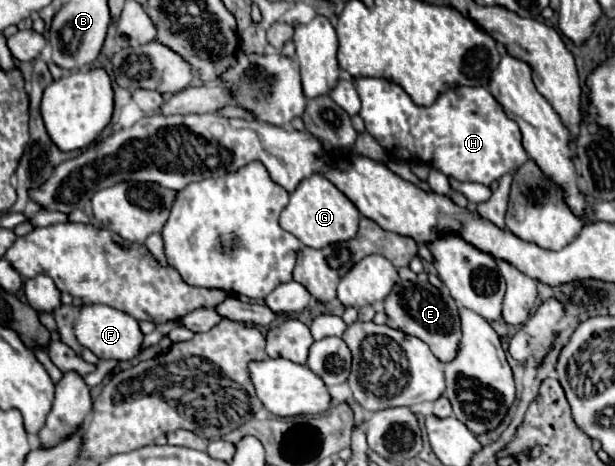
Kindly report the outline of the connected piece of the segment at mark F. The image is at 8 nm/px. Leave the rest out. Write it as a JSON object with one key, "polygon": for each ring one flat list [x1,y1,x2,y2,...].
{"polygon":[[103,304,81,308,77,316,75,336,79,344,89,348,97,358,111,358,111,360,133,360,141,352,141,342,143,342,143,332,133,316]]}

